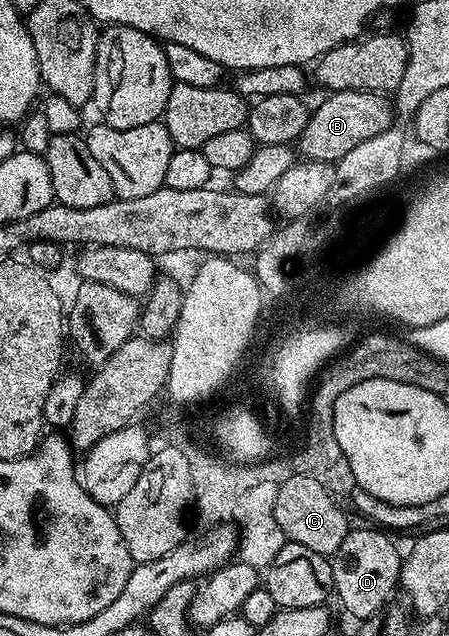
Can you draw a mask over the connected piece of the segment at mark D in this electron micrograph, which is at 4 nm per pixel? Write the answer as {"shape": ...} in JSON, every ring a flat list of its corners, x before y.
{"shape":[[352,528,340,548,330,558,334,594,338,602,357,620,371,618,376,611,391,601,390,598,400,586,402,576,403,555,398,555,398,546,389,538,389,533,378,528,358,530]]}

